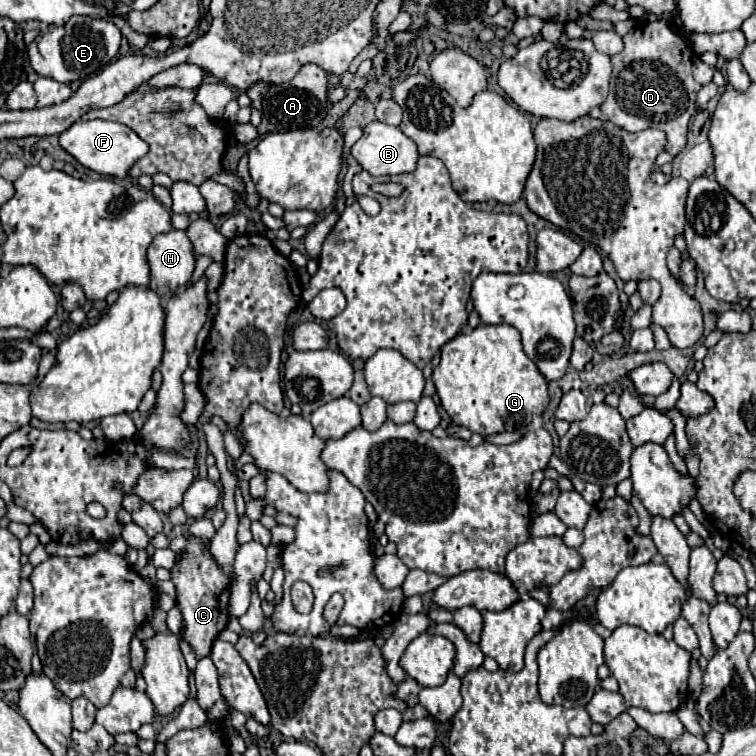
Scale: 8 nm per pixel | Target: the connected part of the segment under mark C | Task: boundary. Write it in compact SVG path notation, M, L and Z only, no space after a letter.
M184 533L184 539L186 539L186 549L180 553L170 573L172 573L172 583L176 585L176 607L180 609L182 615L182 637L192 647L196 659L202 659L210 655L212 643L216 641L218 633L228 625L232 575L224 573L222 567L214 561L210 553L210 541L204 541L190 533Z

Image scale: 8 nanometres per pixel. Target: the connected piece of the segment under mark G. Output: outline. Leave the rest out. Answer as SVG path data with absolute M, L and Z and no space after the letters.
M478 325L476 329L468 329L468 331L462 331L458 337L454 337L452 341L448 341L442 351L440 351L440 363L438 367L434 367L434 373L432 373L432 381L436 385L436 393L440 397L440 403L442 407L446 409L446 413L450 415L450 419L456 423L456 425L462 425L462 427L468 427L472 431L476 431L476 427L484 429L486 435L496 435L496 433L502 433L502 431L516 431L520 427L526 427L532 423L534 417L542 415L542 411L546 409L548 405L548 383L546 379L540 375L538 367L534 365L534 361L530 361L522 349L522 341L520 341L520 333L512 327L512 325Z

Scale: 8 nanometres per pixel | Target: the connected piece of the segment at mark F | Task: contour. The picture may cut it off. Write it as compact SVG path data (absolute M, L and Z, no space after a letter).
M102 119L76 121L70 129L66 129L60 135L60 147L68 151L84 167L112 177L126 177L130 165L134 165L140 157L148 153L148 145L132 129L128 129L122 123L102 121Z

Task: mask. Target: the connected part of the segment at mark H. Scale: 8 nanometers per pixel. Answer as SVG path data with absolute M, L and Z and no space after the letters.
M172 229L170 233L156 235L148 247L148 263L150 263L150 271L152 271L150 287L158 289L158 293L162 293L162 297L170 297L170 293L174 293L178 287L186 285L194 273L194 267L196 267L194 247L190 245L186 231Z

